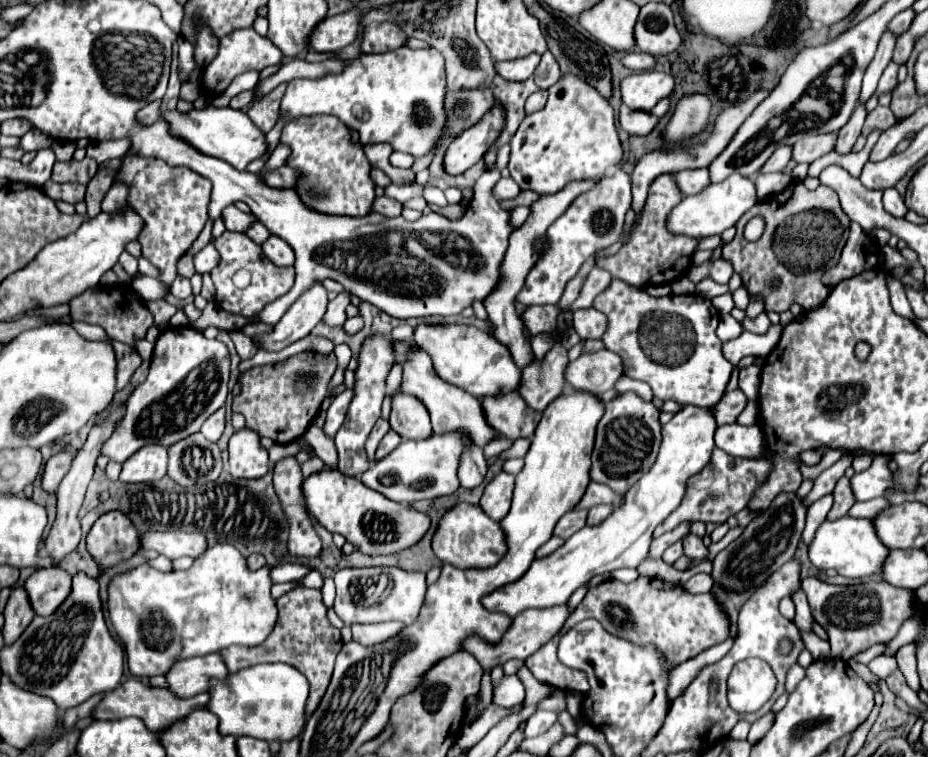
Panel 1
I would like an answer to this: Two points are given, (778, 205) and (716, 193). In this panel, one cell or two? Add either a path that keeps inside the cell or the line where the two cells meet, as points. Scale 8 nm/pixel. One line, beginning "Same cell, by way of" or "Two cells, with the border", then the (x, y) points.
Two cells, with the border (736, 226), (737, 222), (743, 217), (743, 214), (745, 214), (745, 212), (748, 212), (751, 208), (753, 208), (755, 204), (758, 204), (760, 201)

